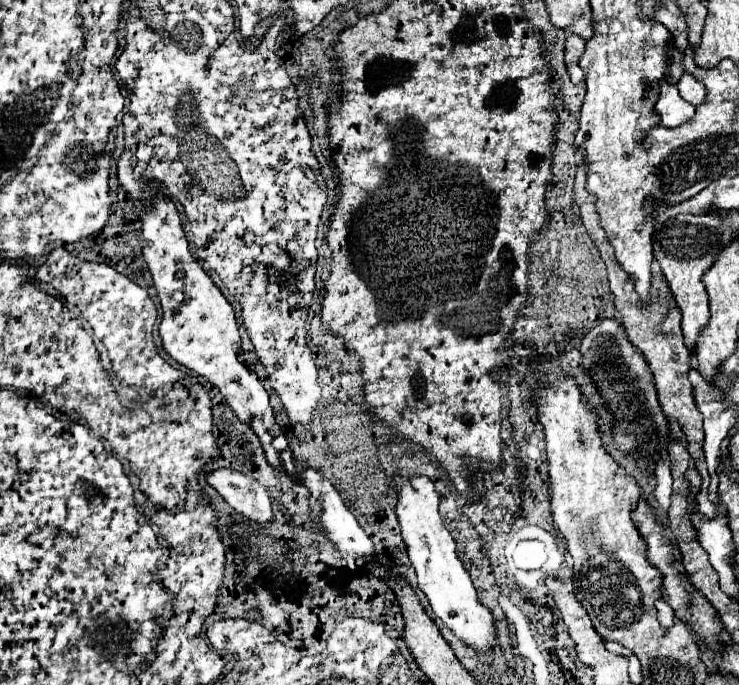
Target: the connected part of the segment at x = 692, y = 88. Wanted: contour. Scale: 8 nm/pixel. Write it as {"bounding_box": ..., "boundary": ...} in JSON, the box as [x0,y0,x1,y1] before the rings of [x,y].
{"bounding_box":[678,74,706,106],"boundary":[[[682,74],[682,78],[678,80],[678,90],[680,90],[680,96],[694,106],[700,106],[706,100],[704,84],[698,82],[692,74]]]}

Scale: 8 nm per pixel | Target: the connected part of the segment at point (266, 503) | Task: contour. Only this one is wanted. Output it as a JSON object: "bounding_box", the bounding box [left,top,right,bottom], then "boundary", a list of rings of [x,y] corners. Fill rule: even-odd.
{"bounding_box":[206,468,274,524],"boundary":[[[218,468],[210,472],[206,480],[244,518],[258,524],[268,524],[274,520],[270,496],[254,478],[248,478],[230,468]]]}

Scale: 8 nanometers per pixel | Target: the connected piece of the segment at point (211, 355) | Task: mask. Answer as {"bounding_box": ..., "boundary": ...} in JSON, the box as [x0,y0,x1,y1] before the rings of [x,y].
{"bounding_box":[140,194,298,480],"boundary":[[[158,194],[150,210],[144,212],[140,218],[142,218],[142,240],[140,240],[142,254],[150,268],[154,288],[158,290],[158,298],[162,304],[160,338],[164,350],[178,364],[190,368],[192,372],[198,372],[214,388],[218,388],[224,396],[224,402],[234,410],[236,418],[248,424],[254,430],[254,434],[260,438],[270,466],[282,470],[290,480],[296,480],[298,478],[296,462],[292,450],[288,448],[282,428],[276,424],[272,416],[268,392],[262,386],[256,372],[250,370],[240,360],[240,336],[234,318],[234,308],[214,286],[214,282],[202,270],[202,266],[192,258],[176,206],[168,198]]]}

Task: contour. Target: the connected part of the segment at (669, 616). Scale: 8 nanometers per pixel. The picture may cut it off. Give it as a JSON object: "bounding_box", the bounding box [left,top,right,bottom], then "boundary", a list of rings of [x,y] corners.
{"bounding_box":[656,600,674,626],"boundary":[[[657,600],[656,609],[658,610],[658,620],[660,620],[662,626],[672,626],[674,624],[674,610],[670,608],[668,602]]]}

